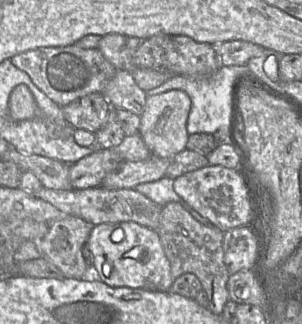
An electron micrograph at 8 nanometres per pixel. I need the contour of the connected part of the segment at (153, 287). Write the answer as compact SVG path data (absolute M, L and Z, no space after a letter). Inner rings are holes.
M135 222L95 225L87 240L92 263L99 279L111 287L130 287L147 291L168 292L173 284L170 262L156 230Z

